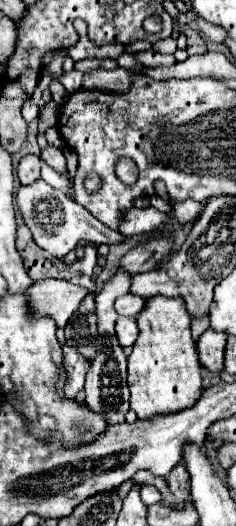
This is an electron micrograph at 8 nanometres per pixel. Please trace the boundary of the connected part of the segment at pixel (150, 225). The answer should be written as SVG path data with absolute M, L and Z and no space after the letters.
M132 208L132 212L128 212L128 216L124 216L124 224L120 224L120 232L124 232L126 236L140 236L140 234L152 234L156 232L170 216L156 210L156 208Z

